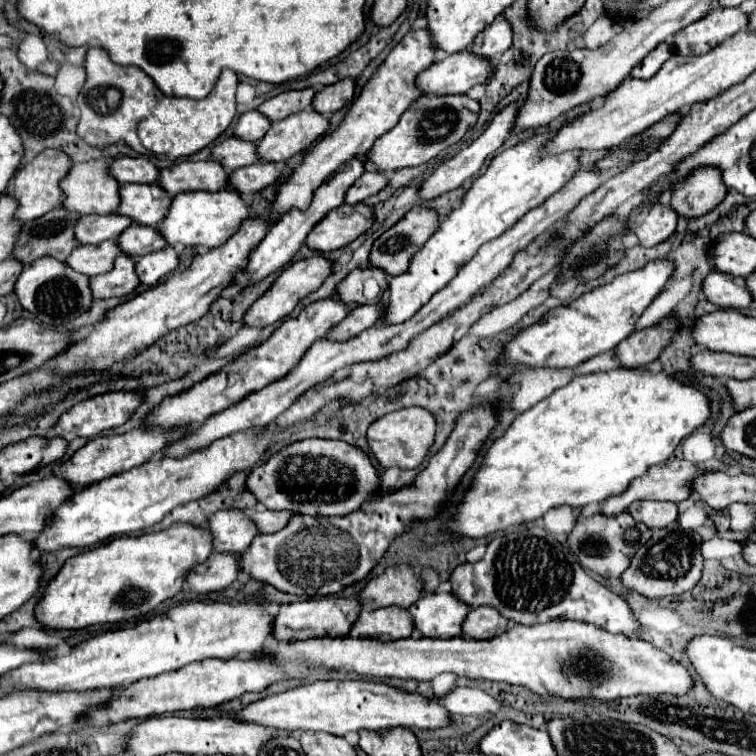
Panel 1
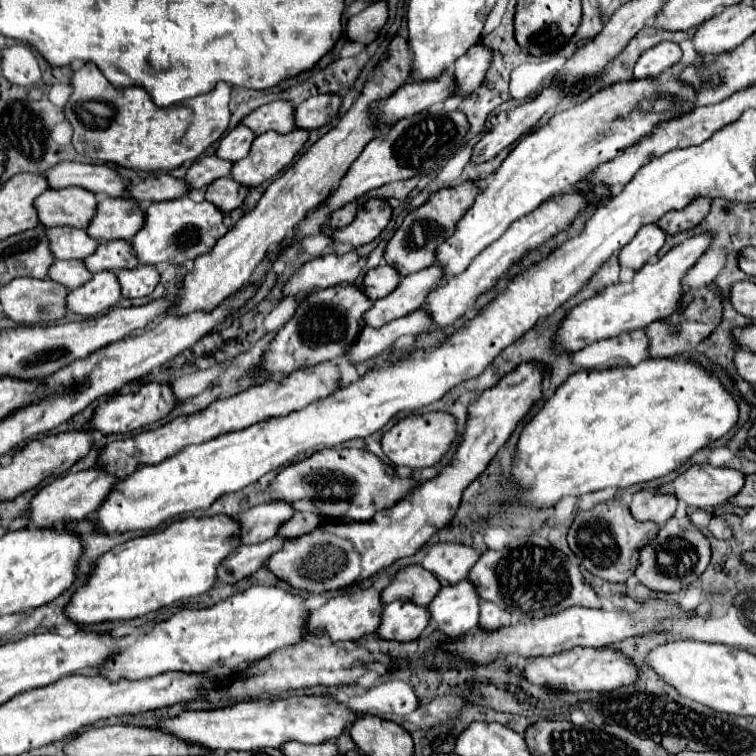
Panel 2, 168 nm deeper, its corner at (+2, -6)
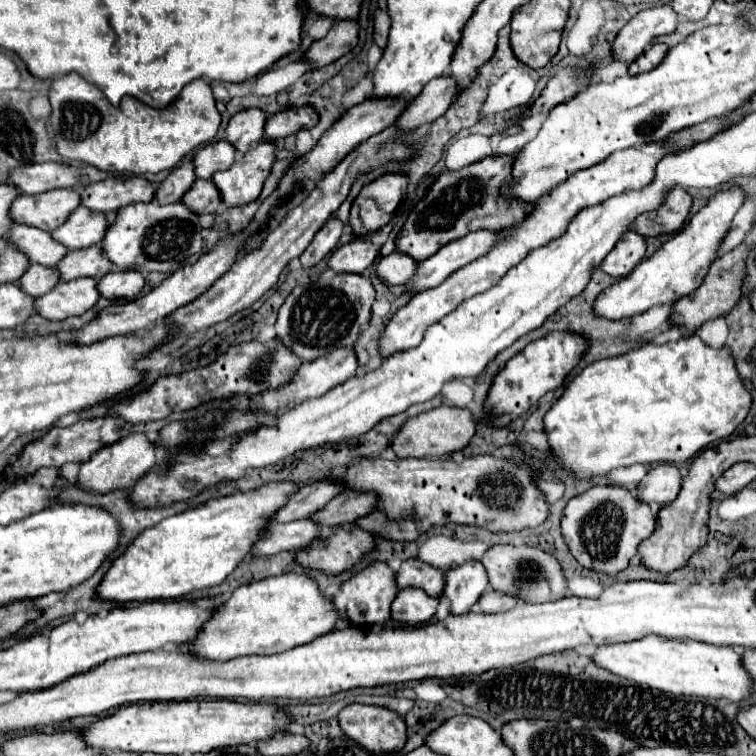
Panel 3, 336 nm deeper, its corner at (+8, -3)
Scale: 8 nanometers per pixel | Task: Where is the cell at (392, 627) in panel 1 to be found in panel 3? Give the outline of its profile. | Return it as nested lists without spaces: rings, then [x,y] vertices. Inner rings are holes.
[[[401,589],[391,607],[391,619],[403,625],[421,625],[433,619],[439,599],[427,597],[423,589]]]

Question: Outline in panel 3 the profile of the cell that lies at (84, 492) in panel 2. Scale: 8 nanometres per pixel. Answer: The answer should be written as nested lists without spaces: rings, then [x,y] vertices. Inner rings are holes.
[[[129,433],[121,441],[99,449],[87,463],[81,465],[77,487],[83,487],[91,493],[109,493],[113,489],[127,489],[143,473],[151,471],[157,465],[157,447],[145,433]]]

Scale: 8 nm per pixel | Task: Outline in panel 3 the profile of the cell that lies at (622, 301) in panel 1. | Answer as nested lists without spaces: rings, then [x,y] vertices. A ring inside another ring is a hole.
[[[729,187],[715,193],[707,201],[707,207],[699,209],[689,219],[683,231],[679,231],[669,241],[665,241],[651,257],[643,259],[627,277],[623,277],[607,291],[603,291],[595,301],[595,313],[607,319],[627,319],[645,313],[653,305],[671,303],[695,291],[701,285],[703,277],[707,275],[711,261],[717,259],[717,251],[727,231],[731,229],[731,221],[739,211],[739,207],[743,205],[743,201],[745,201],[745,191],[741,187]]]

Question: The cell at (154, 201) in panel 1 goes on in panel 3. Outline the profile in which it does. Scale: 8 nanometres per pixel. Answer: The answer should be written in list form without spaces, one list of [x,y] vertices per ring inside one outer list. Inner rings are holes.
[[[77,207],[71,217],[59,229],[51,231],[51,239],[59,241],[67,249],[85,249],[99,245],[107,229],[107,217],[103,213],[91,213],[85,207]]]

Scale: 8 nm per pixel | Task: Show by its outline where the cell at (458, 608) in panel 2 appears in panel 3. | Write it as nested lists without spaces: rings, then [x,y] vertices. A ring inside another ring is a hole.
[[[467,561],[445,573],[443,595],[451,599],[453,615],[467,613],[475,601],[489,589],[487,571],[481,561]]]

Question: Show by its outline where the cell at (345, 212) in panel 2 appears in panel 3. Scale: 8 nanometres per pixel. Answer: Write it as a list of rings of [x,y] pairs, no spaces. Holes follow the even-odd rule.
[[[331,217],[331,219],[315,233],[313,241],[311,241],[309,247],[305,249],[305,253],[299,257],[303,269],[315,267],[321,259],[325,259],[329,253],[333,253],[333,249],[337,247],[339,237],[341,237],[341,233],[343,233],[343,229],[345,229],[345,225],[343,225],[339,219]]]

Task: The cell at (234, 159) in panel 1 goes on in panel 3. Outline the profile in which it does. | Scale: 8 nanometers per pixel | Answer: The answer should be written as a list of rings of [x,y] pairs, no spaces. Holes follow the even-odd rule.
[[[185,161],[183,165],[175,167],[169,177],[157,187],[153,201],[159,205],[169,205],[169,203],[177,203],[183,193],[193,185],[195,181],[195,171],[193,171],[193,163]]]

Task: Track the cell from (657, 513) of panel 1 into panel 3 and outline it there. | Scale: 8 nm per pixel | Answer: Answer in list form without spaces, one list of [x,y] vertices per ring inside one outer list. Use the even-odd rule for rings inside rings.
[[[655,465],[641,479],[637,487],[637,497],[645,503],[667,505],[671,503],[681,489],[681,473],[675,465]]]

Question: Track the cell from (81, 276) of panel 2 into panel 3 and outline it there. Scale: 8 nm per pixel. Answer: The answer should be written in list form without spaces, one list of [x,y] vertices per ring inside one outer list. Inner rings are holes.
[[[31,263],[27,273],[23,273],[23,277],[17,281],[17,285],[19,289],[25,289],[27,295],[41,297],[49,293],[57,285],[57,281],[59,281],[59,271],[55,267],[43,267]]]

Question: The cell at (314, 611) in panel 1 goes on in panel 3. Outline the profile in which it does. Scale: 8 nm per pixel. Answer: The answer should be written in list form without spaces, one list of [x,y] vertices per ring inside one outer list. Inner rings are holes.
[[[373,561],[363,571],[355,573],[349,581],[343,583],[343,587],[335,593],[333,603],[337,605],[341,619],[347,619],[353,625],[379,625],[383,621],[389,621],[391,617],[391,601],[397,597],[399,587],[395,581],[395,571],[383,561]]]

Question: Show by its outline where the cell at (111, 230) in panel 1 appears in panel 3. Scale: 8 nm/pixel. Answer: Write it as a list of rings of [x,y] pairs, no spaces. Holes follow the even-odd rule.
[[[13,225],[5,235],[7,241],[13,239],[13,245],[27,253],[27,259],[31,263],[39,263],[43,267],[55,267],[61,257],[67,253],[67,247],[55,243],[47,231],[27,227],[27,225]]]

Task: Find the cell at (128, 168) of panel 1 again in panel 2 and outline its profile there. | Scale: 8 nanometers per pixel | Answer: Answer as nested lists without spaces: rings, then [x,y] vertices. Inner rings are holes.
[[[61,162],[45,172],[51,188],[81,186],[95,194],[123,196],[127,192],[127,180],[113,168],[105,164],[79,164]]]

